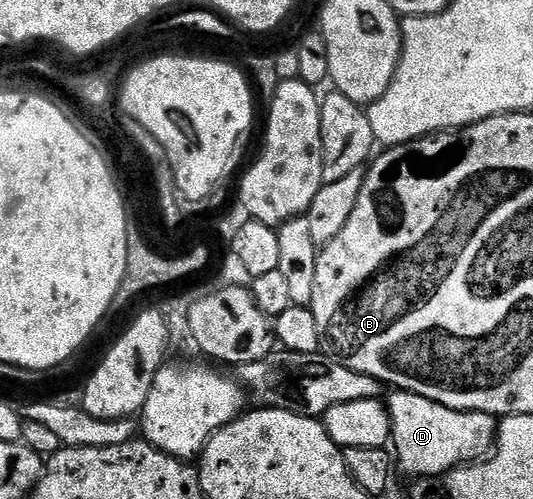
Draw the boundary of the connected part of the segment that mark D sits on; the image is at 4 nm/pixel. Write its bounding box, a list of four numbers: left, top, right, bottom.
[386,390,497,478]

